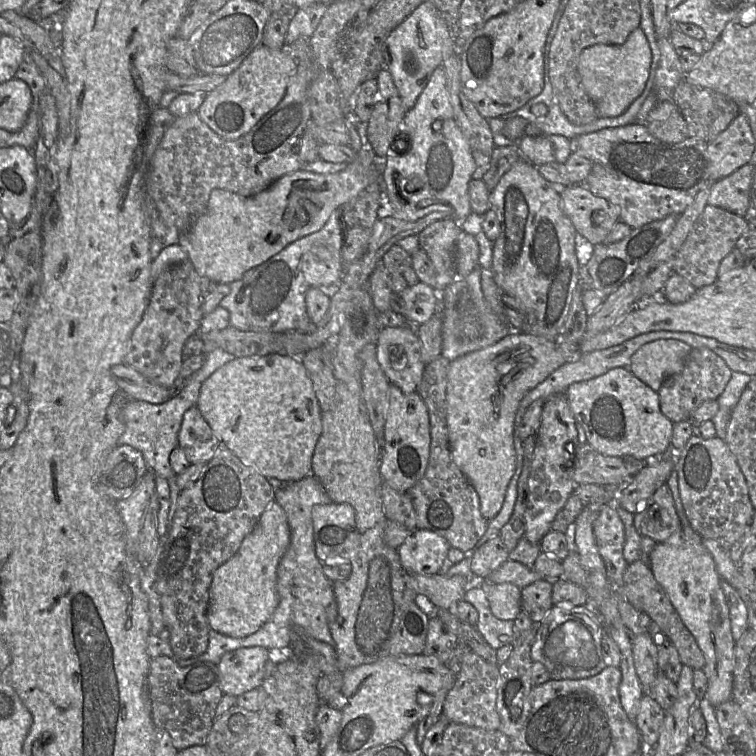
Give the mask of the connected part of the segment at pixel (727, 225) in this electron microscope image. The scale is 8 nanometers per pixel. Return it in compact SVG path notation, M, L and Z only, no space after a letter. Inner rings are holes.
M707 204L677 253L673 272L682 276L696 289L711 285L718 279L721 261L733 251L747 225L748 222L743 217Z

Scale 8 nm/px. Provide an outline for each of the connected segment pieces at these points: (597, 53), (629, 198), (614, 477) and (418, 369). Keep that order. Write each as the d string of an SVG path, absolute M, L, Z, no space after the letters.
M636 28L623 45L595 44L580 53L578 72L582 85L593 101L598 118L623 114L639 97L649 77L652 53L643 30Z
M628 124L622 127L604 128L577 136L572 141L576 151L590 160L592 169L584 185L596 196L604 198L618 211L619 220L632 229L669 215L681 215L694 201L696 194L711 185L708 143L688 137L676 144L667 144L653 137L644 124Z
M588 443L578 445L573 474L577 484L623 486L630 478L623 458L603 455Z
M412 325L381 328L376 341L376 357L391 385L397 386L404 393L416 391L426 367L421 358L421 342L416 328Z

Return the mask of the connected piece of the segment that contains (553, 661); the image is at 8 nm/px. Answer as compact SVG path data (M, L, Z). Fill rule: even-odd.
M557 604L540 622L531 649L533 662L542 663L552 680L578 680L599 674L607 665L602 651L604 626L601 616L585 606Z

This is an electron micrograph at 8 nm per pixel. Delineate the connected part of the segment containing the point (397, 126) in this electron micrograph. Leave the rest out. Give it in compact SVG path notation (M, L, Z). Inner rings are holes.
M381 69L375 78L378 85L377 100L367 122L367 145L377 158L385 158L393 143L398 153L405 152L401 123L406 110L388 69Z

